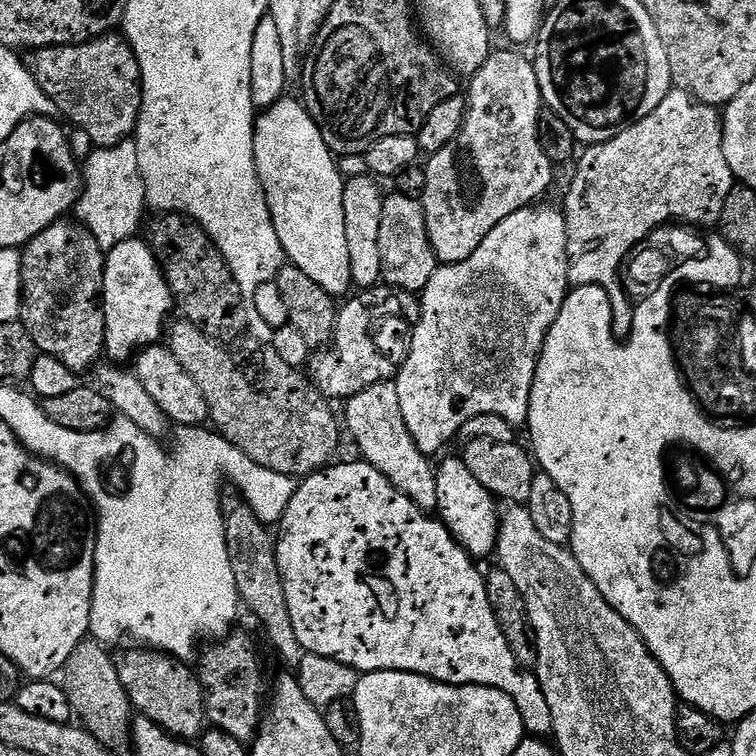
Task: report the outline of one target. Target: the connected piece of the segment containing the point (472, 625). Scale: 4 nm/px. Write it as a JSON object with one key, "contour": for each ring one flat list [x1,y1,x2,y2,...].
{"contour":[[363,462,335,464,325,466,297,483,294,498,290,498,290,506,286,506,286,514,278,525,280,536,278,532,276,561,282,574,282,586,286,590,286,606,290,606,290,622,294,622,294,634,298,634,298,642,304,647,305,653,333,656,358,674,409,672,443,684,477,684,483,688,502,690,502,694,509,696,514,706,518,706,518,714,522,714,524,719,524,731,529,737,551,737,552,719,550,706,546,706,546,694,542,694,542,686,535,671,523,668,518,658,514,658,514,650,510,650,510,642,506,642,506,634,502,634,502,626,498,626,498,618,494,618,494,610,490,610,490,598,486,598,484,585,486,576,483,571,480,573,476,569,477,561,449,534,448,528,439,518,410,502,410,498,399,492,382,473,374,470,374,466]]}

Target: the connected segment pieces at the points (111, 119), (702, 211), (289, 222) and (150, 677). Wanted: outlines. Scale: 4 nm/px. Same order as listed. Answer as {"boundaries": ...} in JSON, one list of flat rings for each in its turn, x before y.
{"boundaries":[[[109,34,84,44,37,48,31,56,32,77,46,98,56,104,57,113,69,125,77,124,95,147,118,146,135,133,142,106,140,67,123,35]],[[673,90,669,92,666,98,662,98,662,102,658,102,658,106,650,114,646,114,646,118,642,118,637,124,632,124,626,130,622,130,622,134,618,134,614,138,610,138,601,144,594,144,583,149,582,155,579,157,578,163,575,165,576,177,572,180,572,185,568,188,568,197,562,203,562,211,564,213,564,221,568,227,568,282,569,285,579,286,582,284,597,284,606,289,613,287,612,283,620,280,620,265,623,264,628,252,636,244,642,243,645,238,651,234,656,228,663,228,671,225,673,222,687,222,692,226,700,226,696,224,708,224,719,221,722,214,722,206,726,206,726,194,730,194,730,190,734,187,734,177,730,166,726,163,726,153,722,151,722,116,719,111,711,104,703,104,695,100,690,94]],[[282,99,257,115,254,158,287,263,318,282,333,298,347,297,354,285,346,247,346,210,342,210,345,177,322,138,322,130,299,99]],[[132,646,129,649,124,657,119,657,116,669,133,709,139,715,150,718,150,722,162,726,162,730,177,740,199,741,206,731,204,691,199,675,193,669,191,672,185,661,169,656,167,652,157,652,143,646]]]}

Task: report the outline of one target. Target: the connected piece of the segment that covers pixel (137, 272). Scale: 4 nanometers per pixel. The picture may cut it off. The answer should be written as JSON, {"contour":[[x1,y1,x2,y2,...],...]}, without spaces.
{"contour":[[133,238,118,242,118,246,107,249,102,303,106,322,104,350,107,359,112,359,109,361,131,361,137,350,161,343,166,332,164,319,174,312,174,301,163,267,143,239]]}

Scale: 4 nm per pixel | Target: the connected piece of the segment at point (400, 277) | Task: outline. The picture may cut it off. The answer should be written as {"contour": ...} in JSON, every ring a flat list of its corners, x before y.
{"contour":[[398,191,385,195,382,226,378,230,378,251,382,254,382,280,387,287,423,293,436,273,438,261,430,246,430,234,426,234,426,214,420,200,406,198]]}

